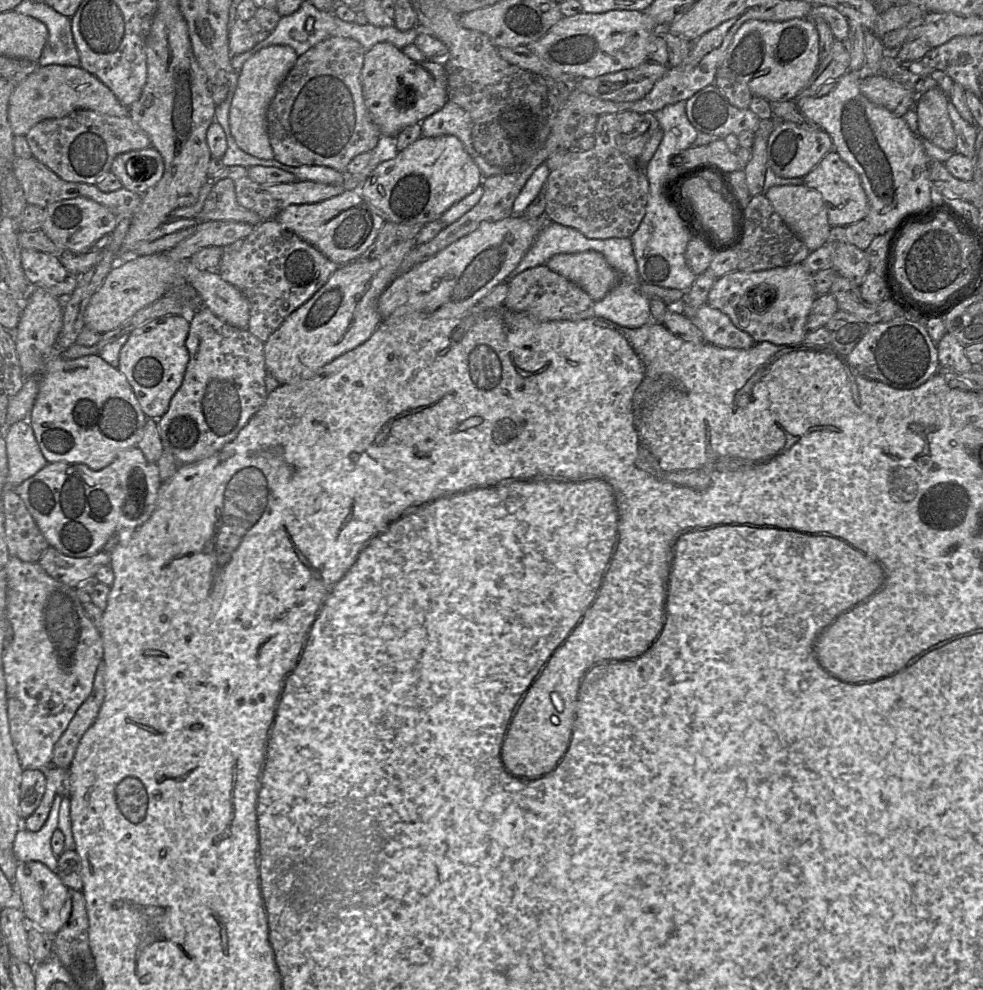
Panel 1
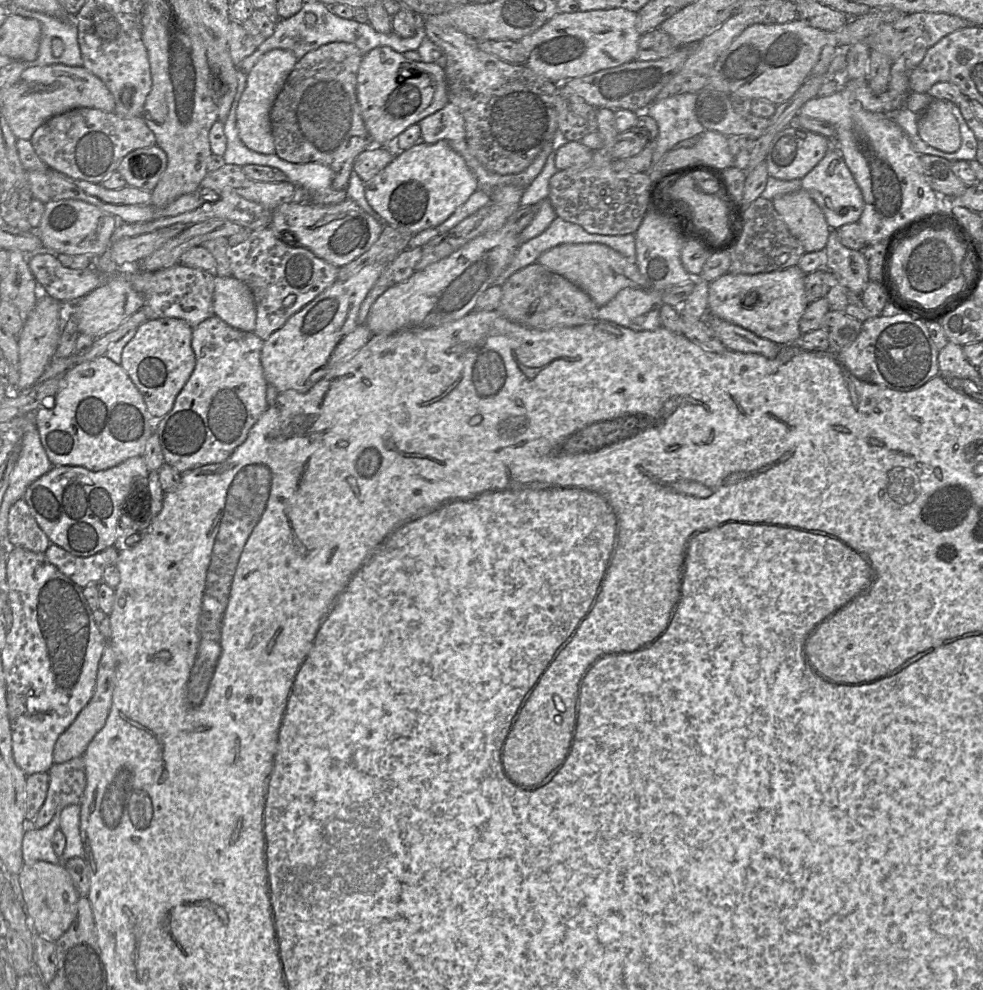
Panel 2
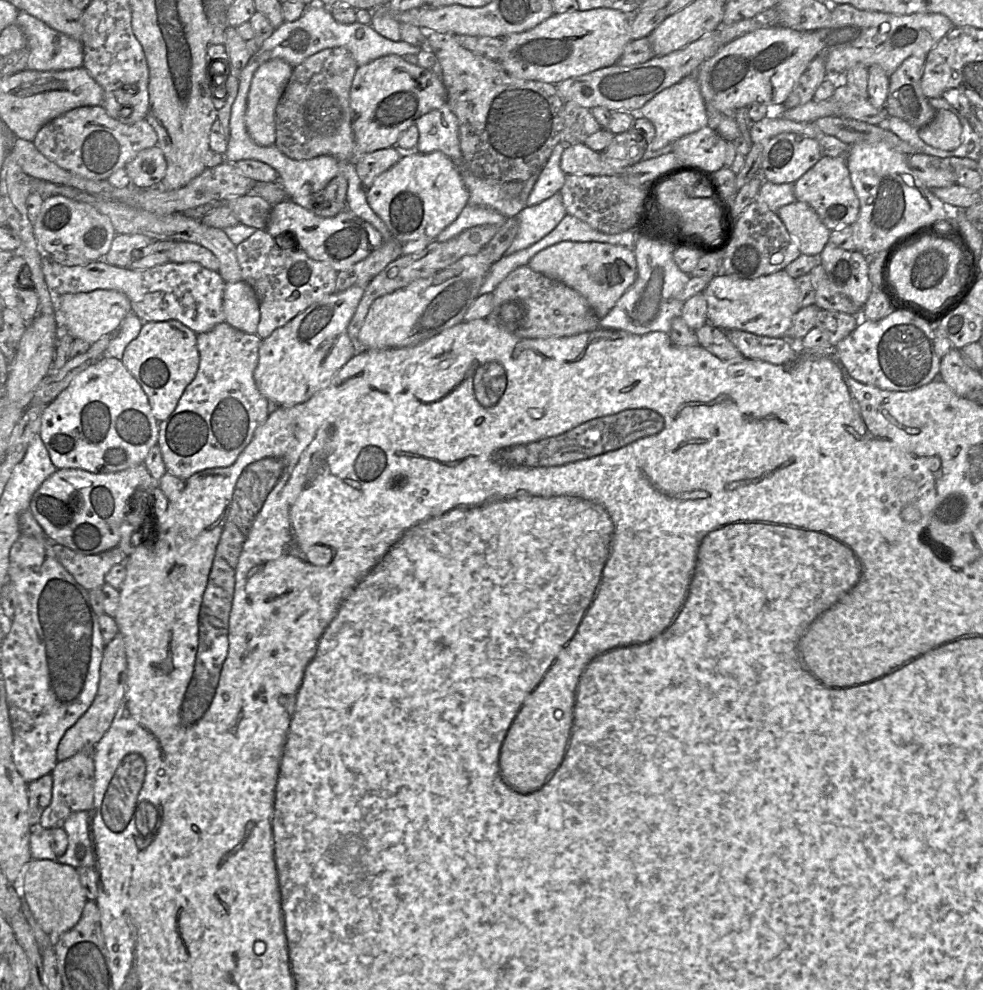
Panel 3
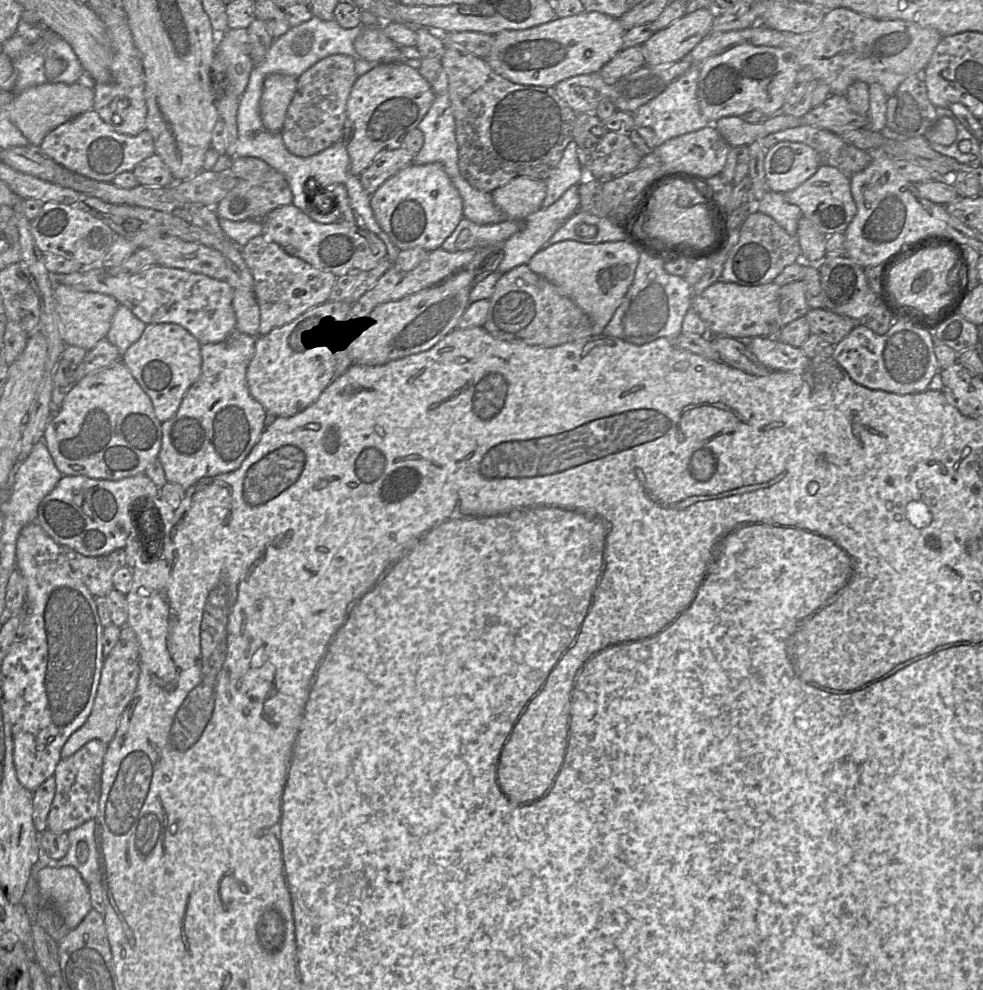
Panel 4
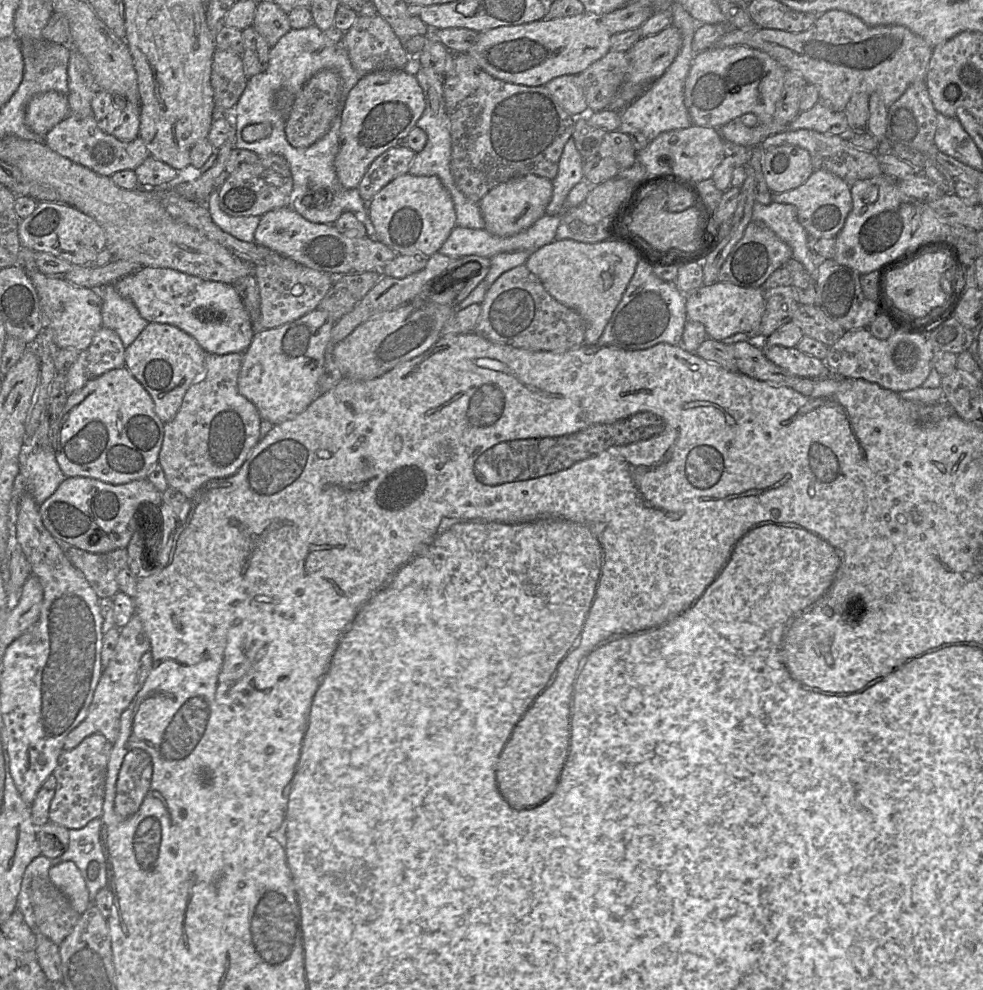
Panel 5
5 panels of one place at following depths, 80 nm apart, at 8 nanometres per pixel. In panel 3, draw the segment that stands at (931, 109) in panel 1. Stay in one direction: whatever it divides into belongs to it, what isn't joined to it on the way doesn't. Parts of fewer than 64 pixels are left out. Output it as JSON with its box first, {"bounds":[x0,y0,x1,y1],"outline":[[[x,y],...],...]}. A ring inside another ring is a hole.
{"bounds":[918,109,962,151],"outline":[[[946,109],[937,110],[934,118],[918,129],[918,136],[928,145],[946,151],[961,144],[962,126],[958,117]]]}

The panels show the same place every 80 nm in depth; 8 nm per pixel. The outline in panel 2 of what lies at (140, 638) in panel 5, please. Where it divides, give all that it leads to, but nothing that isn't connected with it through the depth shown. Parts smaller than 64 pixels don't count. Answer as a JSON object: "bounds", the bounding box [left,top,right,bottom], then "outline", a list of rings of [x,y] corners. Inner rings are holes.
{"bounds":[53,644,117,763],"outline":[[[107,644],[99,661],[94,694],[73,723],[58,737],[53,749],[53,763],[64,763],[73,758],[81,757],[95,735],[104,727],[112,705],[116,667],[117,657],[113,647]]]}

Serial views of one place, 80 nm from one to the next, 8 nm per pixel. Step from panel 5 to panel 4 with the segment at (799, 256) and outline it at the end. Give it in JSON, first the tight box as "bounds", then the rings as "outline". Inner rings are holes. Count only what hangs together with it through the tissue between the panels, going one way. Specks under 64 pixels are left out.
{"bounds":[753,190,803,236],"outline":[[[770,190],[757,203],[753,210],[772,217],[790,235],[796,236],[798,221],[803,216],[801,209],[786,201],[784,194]]]}

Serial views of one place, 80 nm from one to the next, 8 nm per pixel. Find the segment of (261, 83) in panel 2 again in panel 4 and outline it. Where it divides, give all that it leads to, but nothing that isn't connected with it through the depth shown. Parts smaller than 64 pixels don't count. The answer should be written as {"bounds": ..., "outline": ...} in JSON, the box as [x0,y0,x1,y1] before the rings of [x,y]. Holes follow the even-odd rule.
{"bounds":[260,74,297,132],"outline":[[[271,74],[265,79],[260,100],[260,116],[266,131],[281,132],[296,86],[297,79],[289,75]]]}

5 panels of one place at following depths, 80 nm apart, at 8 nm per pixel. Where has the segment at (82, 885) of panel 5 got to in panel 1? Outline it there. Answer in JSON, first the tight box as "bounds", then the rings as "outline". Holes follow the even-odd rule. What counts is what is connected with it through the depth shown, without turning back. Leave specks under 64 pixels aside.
{"bounds":[13,861,71,936],"outline":[[[39,861],[18,863],[13,884],[18,892],[20,908],[28,922],[28,928],[35,926],[55,936],[67,922],[71,911],[71,901],[68,898],[69,889],[63,884],[58,873],[51,871]]]}

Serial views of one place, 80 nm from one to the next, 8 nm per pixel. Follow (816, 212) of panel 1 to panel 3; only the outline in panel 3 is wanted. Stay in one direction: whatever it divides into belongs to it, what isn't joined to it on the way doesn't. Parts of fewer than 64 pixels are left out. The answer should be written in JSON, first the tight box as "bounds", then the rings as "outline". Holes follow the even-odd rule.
{"bounds":[777,200,831,254],"outline":[[[797,200],[779,208],[777,214],[797,241],[802,254],[821,254],[831,231],[807,203]]]}

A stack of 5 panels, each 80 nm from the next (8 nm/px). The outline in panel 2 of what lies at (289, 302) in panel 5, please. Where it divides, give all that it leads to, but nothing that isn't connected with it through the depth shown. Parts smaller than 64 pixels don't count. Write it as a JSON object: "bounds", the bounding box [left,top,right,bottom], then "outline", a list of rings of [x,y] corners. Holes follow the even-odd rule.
{"bounds":[228,226,339,341],"outline":[[[268,226],[251,231],[243,242],[228,249],[232,277],[247,284],[253,292],[256,305],[253,332],[263,341],[281,328],[289,317],[337,281],[339,270],[309,249],[284,242],[280,239],[281,234],[275,233]],[[290,294],[295,296],[295,301],[285,306],[284,300]]]}

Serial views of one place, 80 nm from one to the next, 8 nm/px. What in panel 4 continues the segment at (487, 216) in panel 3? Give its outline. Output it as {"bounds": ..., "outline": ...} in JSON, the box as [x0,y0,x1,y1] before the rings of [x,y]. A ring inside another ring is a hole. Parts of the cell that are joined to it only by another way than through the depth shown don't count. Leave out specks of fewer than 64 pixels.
{"bounds":[441,217,523,252],"outline":[[[463,217],[441,248],[449,252],[480,249],[487,245],[502,245],[523,227],[523,221],[502,221],[477,224]]]}

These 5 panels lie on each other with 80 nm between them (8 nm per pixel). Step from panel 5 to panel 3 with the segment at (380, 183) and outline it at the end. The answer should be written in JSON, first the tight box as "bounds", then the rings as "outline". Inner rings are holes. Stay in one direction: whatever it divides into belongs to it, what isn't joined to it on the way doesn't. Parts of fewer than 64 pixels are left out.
{"bounds":[356,147,403,189],"outline":[[[388,147],[364,154],[356,162],[356,171],[364,187],[368,189],[375,178],[395,165],[403,152],[395,147]]]}

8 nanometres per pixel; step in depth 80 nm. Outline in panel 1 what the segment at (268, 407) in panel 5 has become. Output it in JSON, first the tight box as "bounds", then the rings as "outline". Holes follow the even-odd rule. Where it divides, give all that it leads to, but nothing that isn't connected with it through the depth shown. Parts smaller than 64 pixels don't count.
{"bounds":[264,238,416,384],"outline":[[[415,238],[400,241],[378,258],[339,265],[328,281],[264,342],[267,371],[280,384],[301,381],[368,340],[382,321],[377,308],[380,295],[396,276],[403,258],[416,245]]]}

